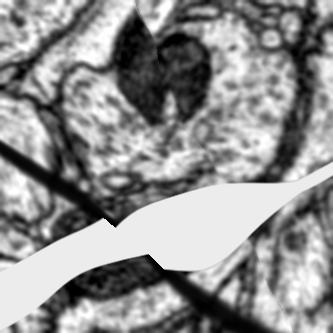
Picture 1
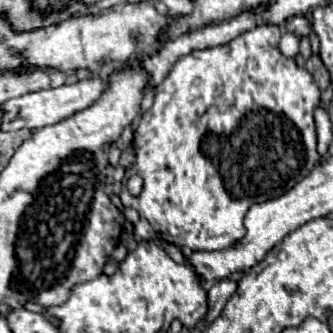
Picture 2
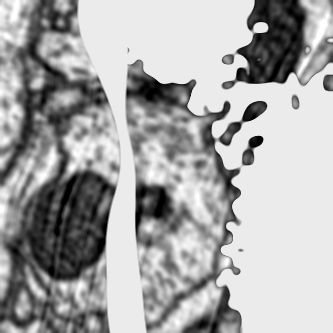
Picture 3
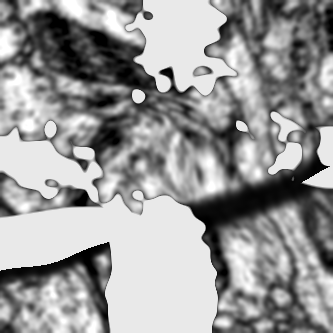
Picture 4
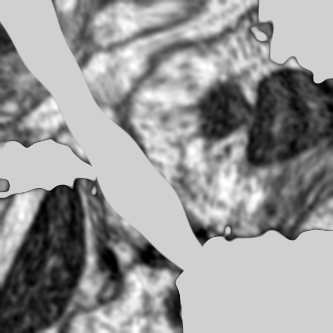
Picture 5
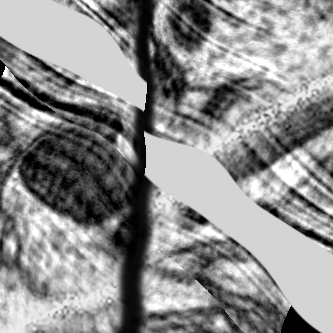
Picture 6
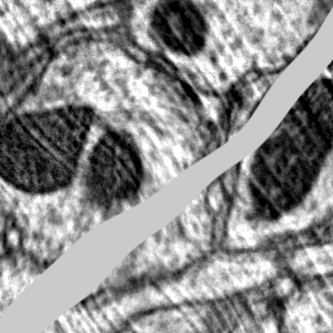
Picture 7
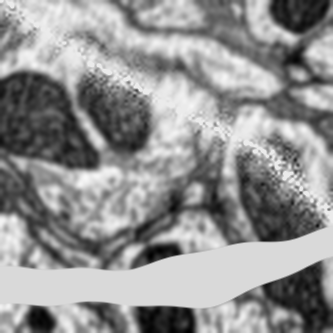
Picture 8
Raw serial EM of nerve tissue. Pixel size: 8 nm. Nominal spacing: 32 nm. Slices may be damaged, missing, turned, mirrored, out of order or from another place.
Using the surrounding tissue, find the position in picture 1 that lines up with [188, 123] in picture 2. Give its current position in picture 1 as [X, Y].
[173, 137]

